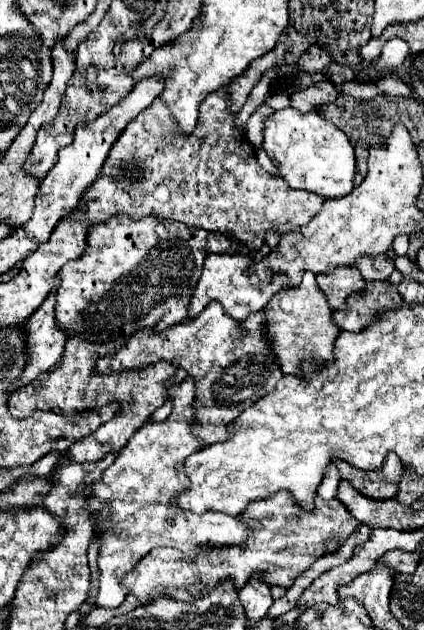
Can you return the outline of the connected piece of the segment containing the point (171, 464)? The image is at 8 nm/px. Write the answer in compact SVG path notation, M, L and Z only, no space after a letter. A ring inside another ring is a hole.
M187 377L183 383L169 387L167 399L173 401L173 411L163 423L141 425L119 453L119 461L103 473L103 481L95 485L95 501L91 501L91 513L95 513L95 537L99 537L99 591L95 597L97 607L117 609L129 589L121 585L121 577L131 571L141 557L145 557L153 547L175 547L187 555L195 551L197 545L213 541L213 547L227 547L241 543L249 529L259 529L259 521L251 525L243 523L239 517L225 513L203 513L195 515L175 507L175 499L187 487L187 475L183 471L183 459L201 449L201 443L193 437L193 397L195 383ZM109 505L111 517L101 521L99 511ZM175 511L175 523L169 525L165 515Z

